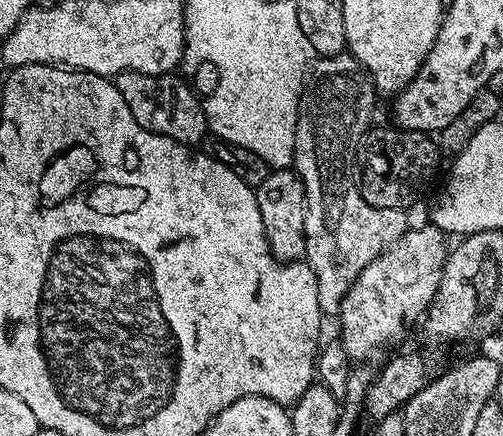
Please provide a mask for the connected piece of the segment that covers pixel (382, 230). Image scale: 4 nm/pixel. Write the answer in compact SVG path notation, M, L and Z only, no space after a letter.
M350 53L341 55L328 55L319 57L314 60L313 66L309 71L309 82L306 84L305 90L299 100L299 120L295 126L295 162L293 170L303 183L305 189L305 197L307 198L307 212L305 213L305 249L307 254L305 262L313 269L313 273L317 277L317 301L321 305L324 316L335 317L339 314L339 306L345 301L345 297L349 293L349 289L359 274L365 269L365 265L369 265L369 261L373 261L377 257L381 257L381 253L385 253L390 247L398 241L401 236L409 230L409 222L407 223L408 212L403 209L381 209L369 205L369 201L365 201L363 189L360 180L355 179L355 167L357 171L357 160L361 155L361 144L372 126L371 114L375 111L375 99L377 100L377 92L375 84L371 81L371 76L363 70L358 61Z

